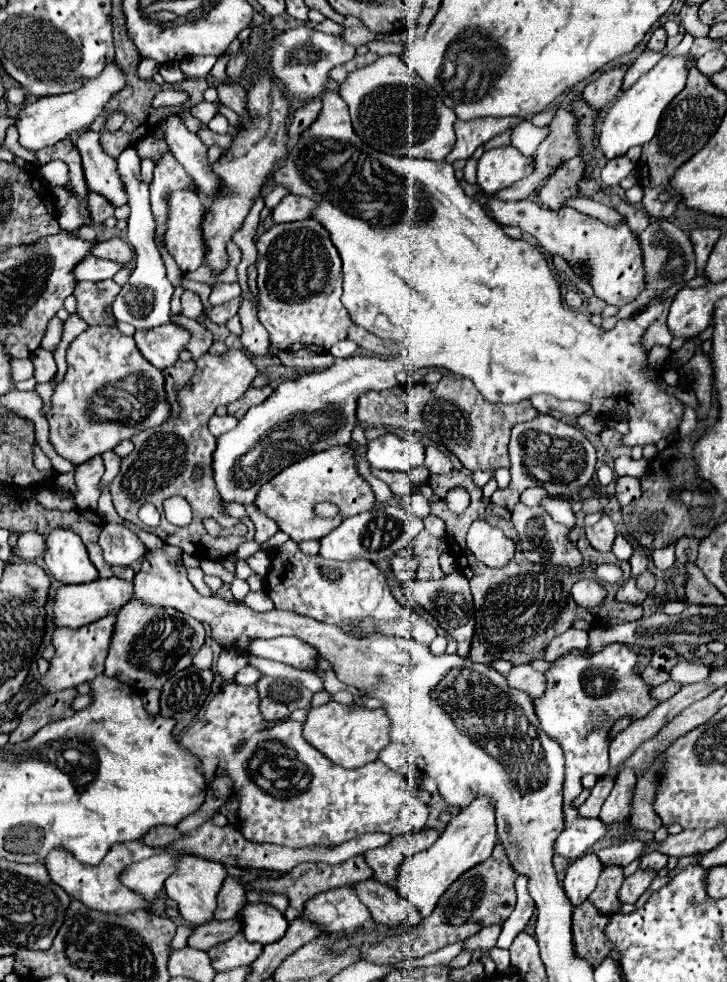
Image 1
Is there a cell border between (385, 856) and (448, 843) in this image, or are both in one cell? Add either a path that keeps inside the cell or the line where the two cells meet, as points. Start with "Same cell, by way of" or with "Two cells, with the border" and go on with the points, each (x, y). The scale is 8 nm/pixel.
Two cells, with the border (391, 885), (396, 880), (396, 873), (403, 860), (428, 850), (440, 838), (441, 831)

